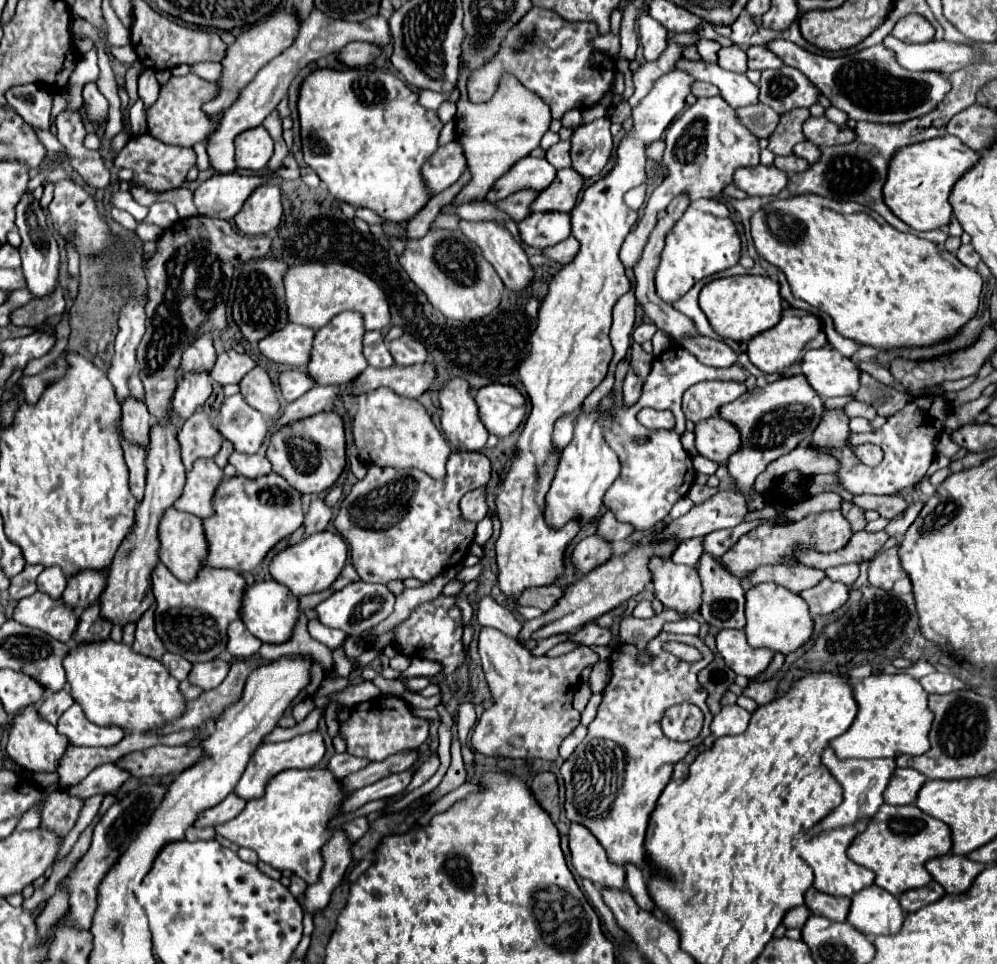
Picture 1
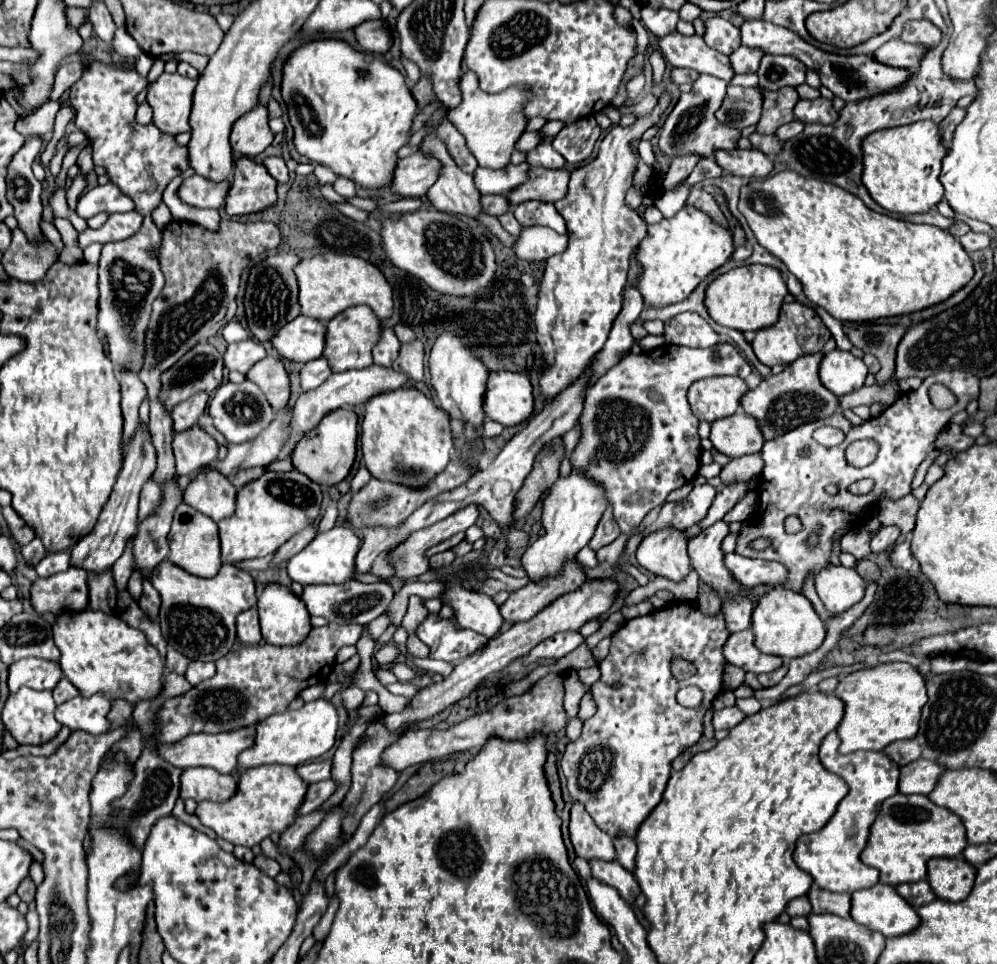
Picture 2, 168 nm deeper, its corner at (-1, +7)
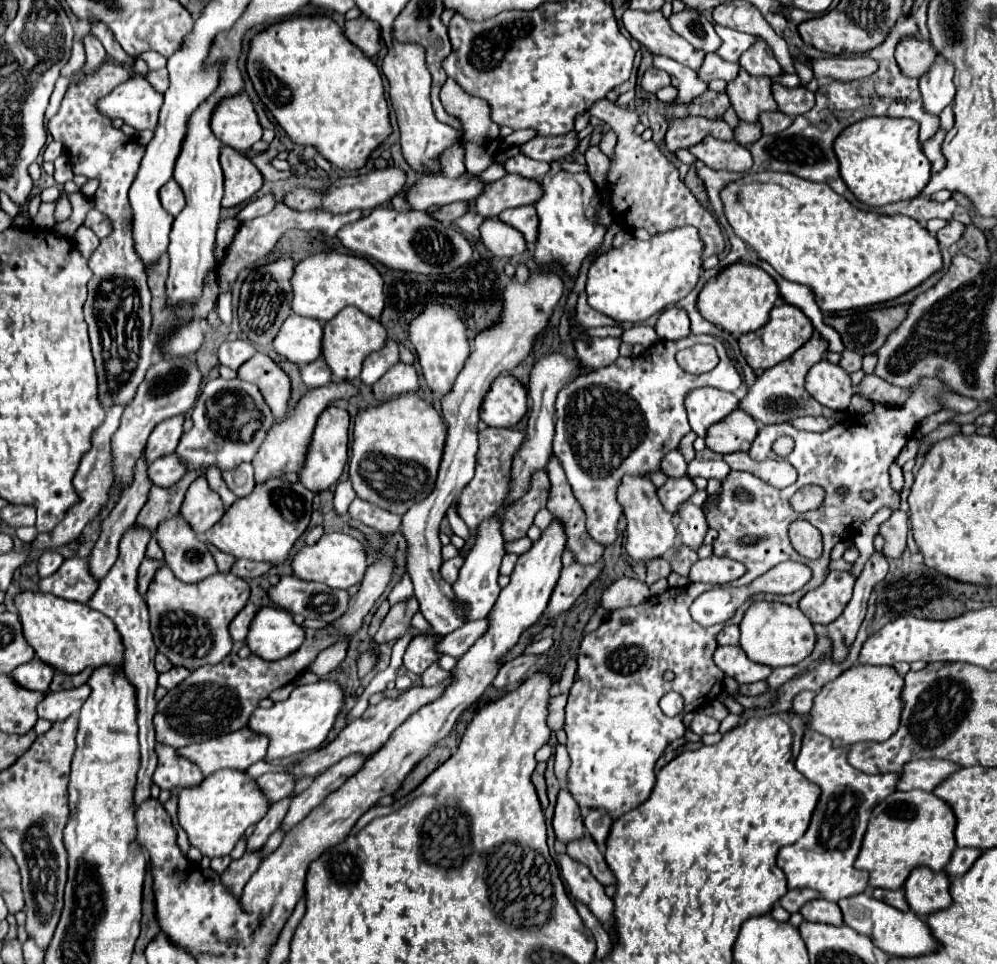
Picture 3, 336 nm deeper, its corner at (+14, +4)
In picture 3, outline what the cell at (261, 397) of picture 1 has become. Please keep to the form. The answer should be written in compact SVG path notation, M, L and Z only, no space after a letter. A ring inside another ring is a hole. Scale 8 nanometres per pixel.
M255 353L253 359L245 361L239 367L237 375L243 381L249 381L259 387L265 403L269 405L269 409L273 411L273 415L277 419L285 417L291 385L289 385L287 373L277 363L273 363L271 357L263 355L263 353Z

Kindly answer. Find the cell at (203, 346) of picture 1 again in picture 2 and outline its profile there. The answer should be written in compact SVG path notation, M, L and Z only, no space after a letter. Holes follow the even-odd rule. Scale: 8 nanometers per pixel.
M200 342L196 344L182 360L178 360L172 368L168 368L166 372L162 372L160 376L160 382L162 382L162 388L160 388L160 394L158 394L158 400L166 406L166 410L170 412L176 404L188 400L190 396L194 396L196 392L206 392L206 394L212 394L220 384L222 384L222 368L224 368L224 362L220 358L220 354L216 352L216 348L208 342Z

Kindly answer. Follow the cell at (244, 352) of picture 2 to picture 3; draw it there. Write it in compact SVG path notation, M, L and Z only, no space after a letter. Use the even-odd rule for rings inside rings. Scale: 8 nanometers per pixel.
M235 339L235 341L221 343L219 351L217 351L217 357L219 357L219 365L225 365L229 369L239 369L255 353L257 351L255 351L255 347L249 341Z

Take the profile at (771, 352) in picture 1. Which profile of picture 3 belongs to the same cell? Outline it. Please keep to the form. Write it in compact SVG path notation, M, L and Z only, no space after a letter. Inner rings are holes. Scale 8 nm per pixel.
M779 305L779 307L773 307L771 309L771 319L767 325L763 325L761 329L757 331L751 331L751 333L745 333L739 337L739 347L741 347L741 353L745 357L745 361L749 363L749 367L753 369L769 369L785 359L789 359L799 347L803 347L813 335L813 325L811 321L793 305Z

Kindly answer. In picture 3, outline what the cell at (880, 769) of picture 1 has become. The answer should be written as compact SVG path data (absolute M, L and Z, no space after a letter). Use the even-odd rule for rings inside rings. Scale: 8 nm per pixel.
M807 729L803 737L801 753L795 761L797 771L801 771L809 781L821 787L821 797L817 809L813 811L811 825L807 833L793 845L785 845L779 849L777 867L783 869L787 877L789 889L809 887L823 895L827 901L839 901L867 889L867 871L859 871L853 867L853 861L859 853L861 839L871 815L871 809L877 801L883 801L887 795L895 791L895 783L899 773L885 775L867 775L857 771L847 761L847 749L835 749L829 737Z

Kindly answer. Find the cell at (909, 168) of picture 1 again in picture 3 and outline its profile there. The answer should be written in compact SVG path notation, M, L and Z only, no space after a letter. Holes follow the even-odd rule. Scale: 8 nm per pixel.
M869 117L849 125L835 139L839 171L851 193L869 207L909 201L921 195L931 179L931 163L925 159L919 143L919 125L913 119Z

